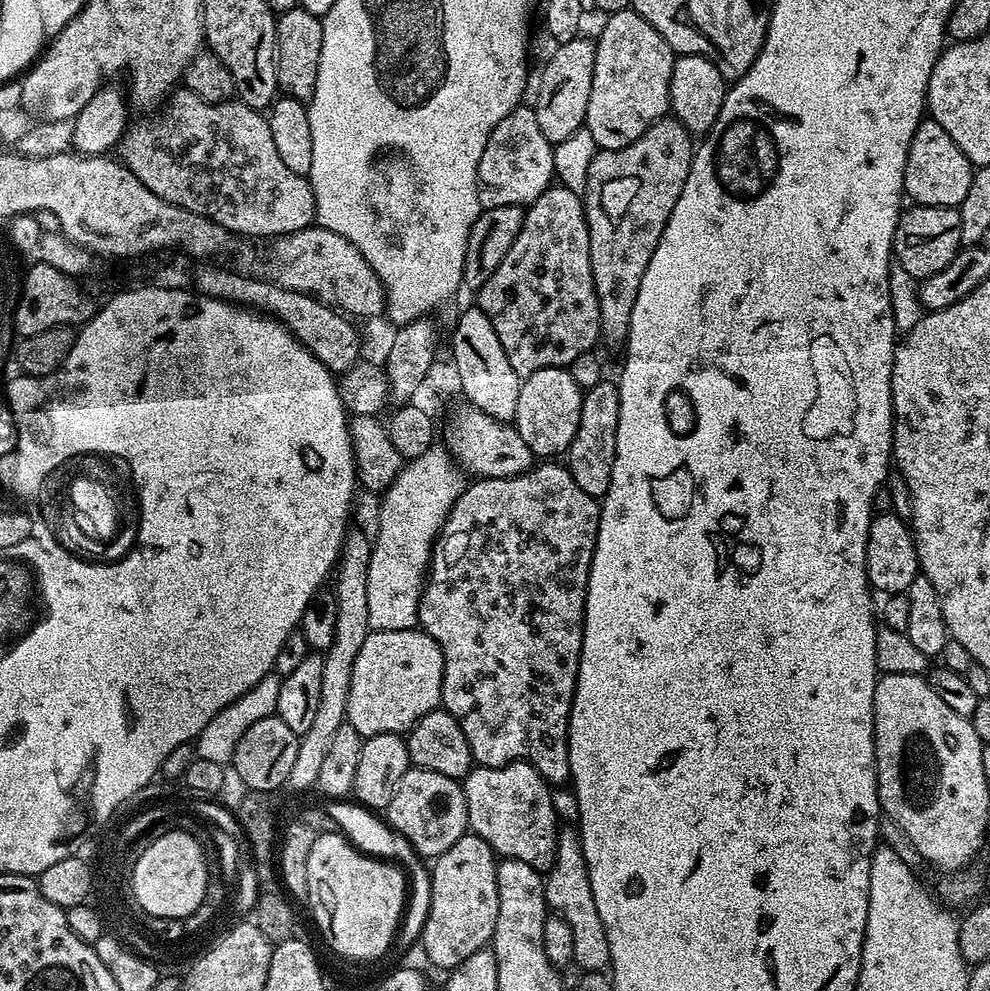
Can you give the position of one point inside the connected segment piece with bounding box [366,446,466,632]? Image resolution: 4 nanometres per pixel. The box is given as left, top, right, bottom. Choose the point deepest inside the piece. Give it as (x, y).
(416, 505)

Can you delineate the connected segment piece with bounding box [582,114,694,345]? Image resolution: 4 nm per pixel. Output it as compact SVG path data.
M668 114L654 121L642 134L642 138L630 142L630 146L597 151L596 157L590 162L582 199L590 238L590 270L594 274L594 290L600 311L600 334L605 345L623 345L627 341L630 314L638 298L638 286L642 286L642 274L646 274L646 266L650 266L650 258L682 194L682 186L686 186L693 155L693 133L685 130L675 116Z

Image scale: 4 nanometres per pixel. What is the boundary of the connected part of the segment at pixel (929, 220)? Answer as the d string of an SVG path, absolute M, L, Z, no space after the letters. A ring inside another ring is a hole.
M912 206L912 209L901 211L900 220L896 223L896 233L892 239L892 250L895 263L900 264L907 274L917 282L923 282L938 270L942 270L960 251L960 213L956 208L939 208L938 206Z

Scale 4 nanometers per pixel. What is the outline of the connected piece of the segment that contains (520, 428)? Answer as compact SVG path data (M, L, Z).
M543 368L523 377L518 390L518 410L514 427L530 446L533 457L556 458L567 453L578 430L578 418L582 414L584 392L574 382L567 368Z

